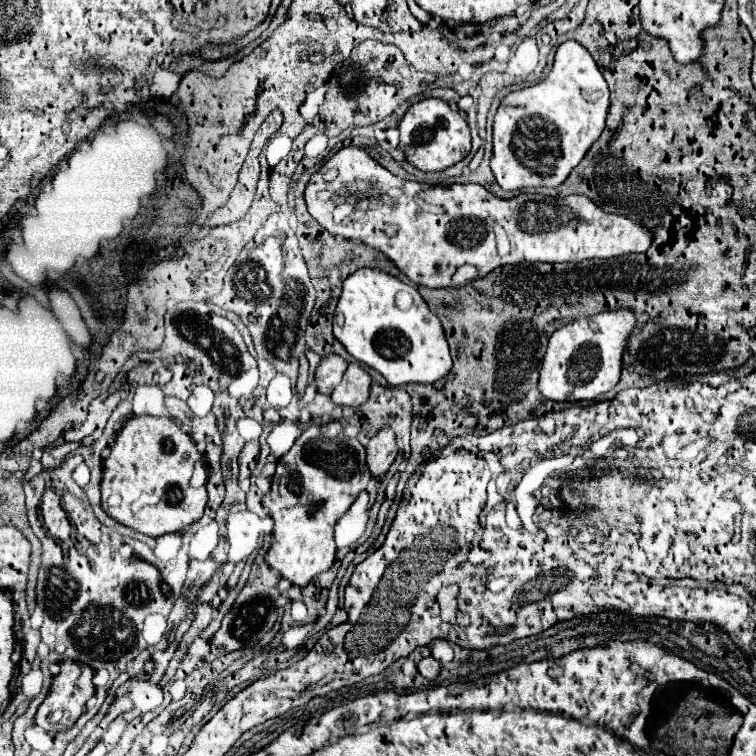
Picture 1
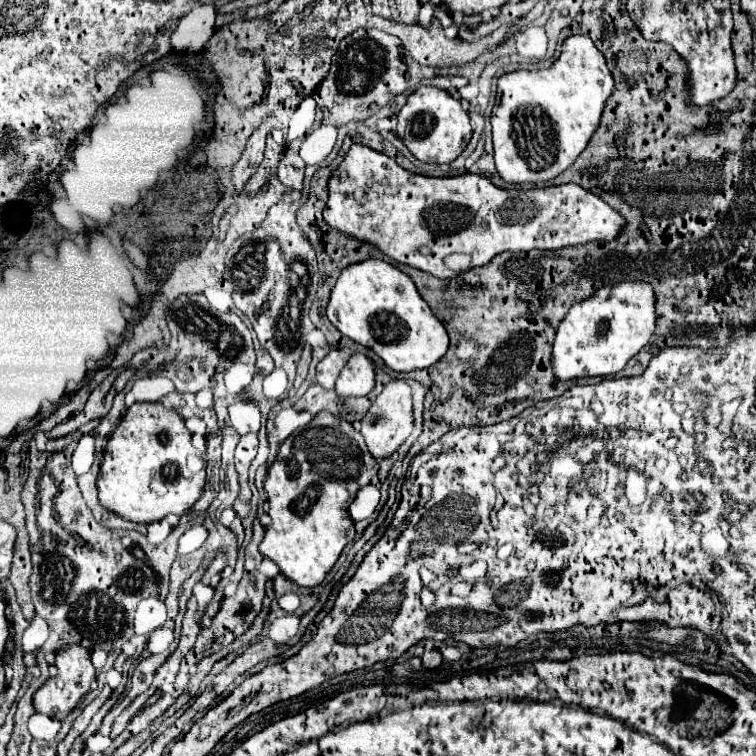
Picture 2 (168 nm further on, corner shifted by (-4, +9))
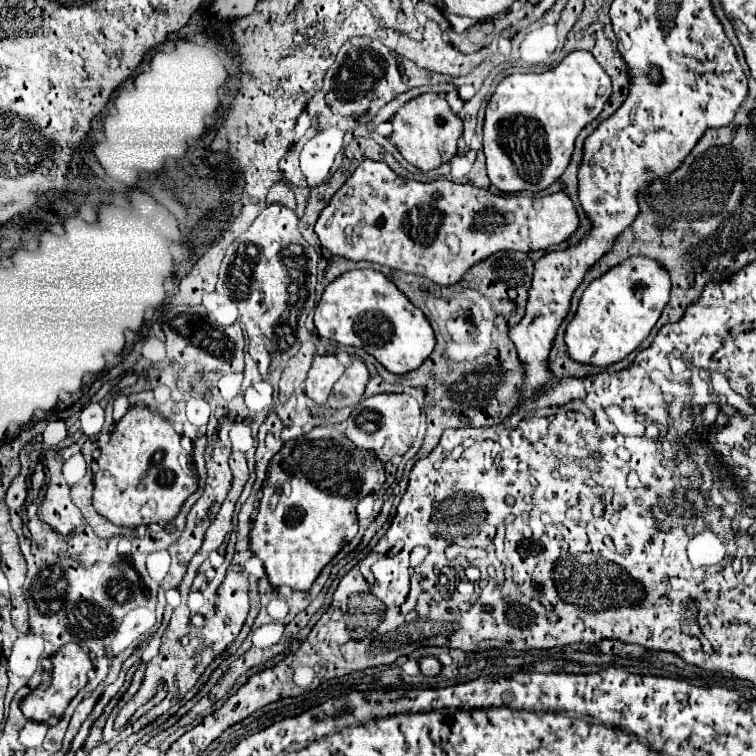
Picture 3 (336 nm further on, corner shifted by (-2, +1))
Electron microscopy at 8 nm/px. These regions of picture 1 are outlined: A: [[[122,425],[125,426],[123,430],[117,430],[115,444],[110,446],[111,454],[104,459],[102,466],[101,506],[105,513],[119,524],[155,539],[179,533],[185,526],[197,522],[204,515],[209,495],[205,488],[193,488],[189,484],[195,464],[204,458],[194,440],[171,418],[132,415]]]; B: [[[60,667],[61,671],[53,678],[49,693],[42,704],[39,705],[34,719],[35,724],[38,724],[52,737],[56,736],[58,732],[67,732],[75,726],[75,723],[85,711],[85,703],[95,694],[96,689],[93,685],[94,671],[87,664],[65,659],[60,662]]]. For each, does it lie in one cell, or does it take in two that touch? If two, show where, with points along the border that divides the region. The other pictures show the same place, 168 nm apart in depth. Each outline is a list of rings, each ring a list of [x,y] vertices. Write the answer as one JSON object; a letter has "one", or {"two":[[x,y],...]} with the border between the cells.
{"A":"one","B":"one"}

